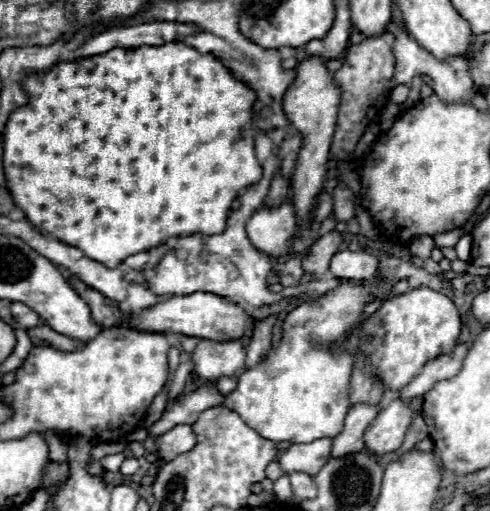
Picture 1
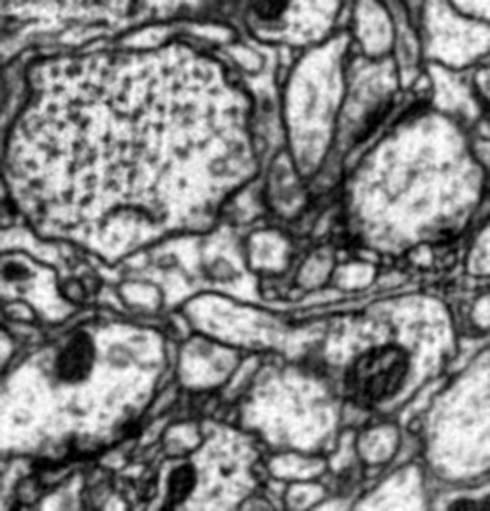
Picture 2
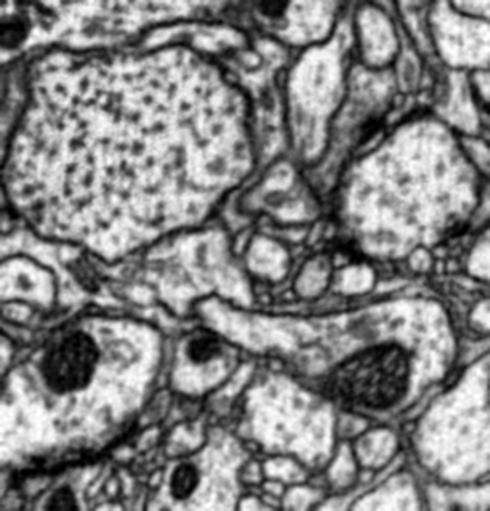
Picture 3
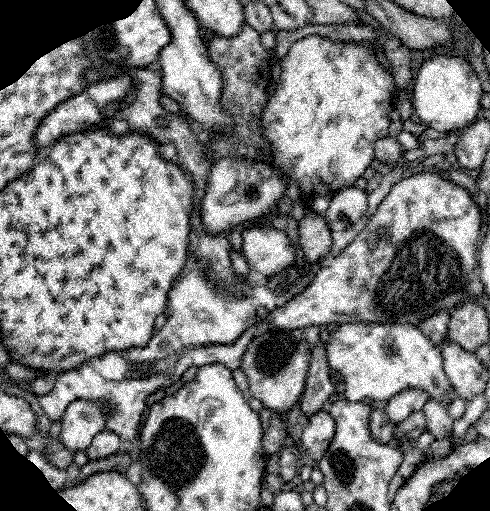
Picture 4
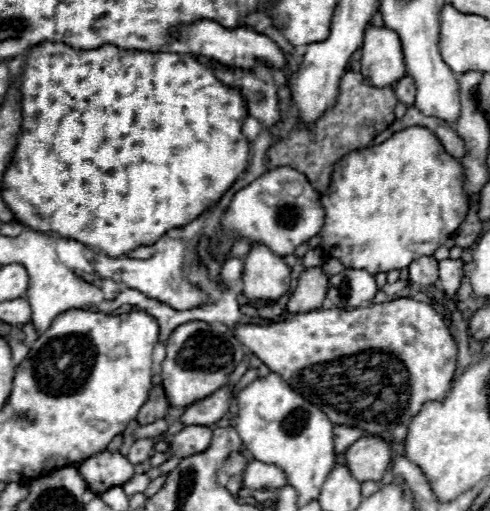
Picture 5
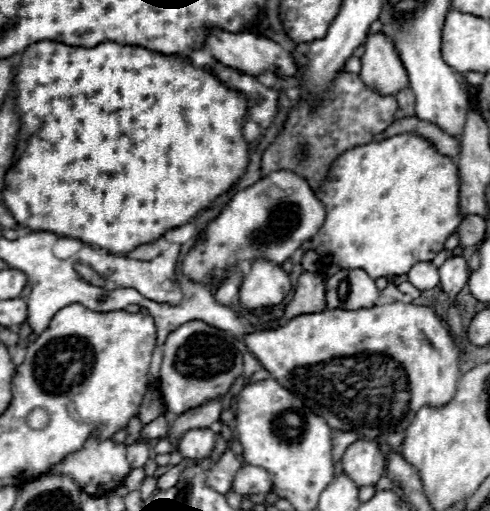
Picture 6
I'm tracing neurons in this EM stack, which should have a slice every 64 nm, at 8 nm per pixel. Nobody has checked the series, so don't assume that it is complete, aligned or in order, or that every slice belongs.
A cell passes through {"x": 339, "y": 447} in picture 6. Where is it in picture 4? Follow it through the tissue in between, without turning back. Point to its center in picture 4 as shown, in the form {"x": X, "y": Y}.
{"x": 436, "y": 327}

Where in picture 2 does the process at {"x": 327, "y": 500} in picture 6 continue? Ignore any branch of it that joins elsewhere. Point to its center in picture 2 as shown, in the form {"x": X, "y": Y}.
{"x": 346, "y": 457}

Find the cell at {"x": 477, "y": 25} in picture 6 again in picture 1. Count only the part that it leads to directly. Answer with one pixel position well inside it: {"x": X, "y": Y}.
{"x": 429, "y": 16}

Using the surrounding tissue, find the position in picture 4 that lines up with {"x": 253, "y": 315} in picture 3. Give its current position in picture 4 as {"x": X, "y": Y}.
{"x": 289, "y": 296}

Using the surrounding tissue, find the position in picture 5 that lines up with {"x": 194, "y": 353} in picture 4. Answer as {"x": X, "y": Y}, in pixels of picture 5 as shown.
{"x": 144, "y": 298}

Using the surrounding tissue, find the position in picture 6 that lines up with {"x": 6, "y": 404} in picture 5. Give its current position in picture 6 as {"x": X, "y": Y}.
{"x": 6, "y": 404}

